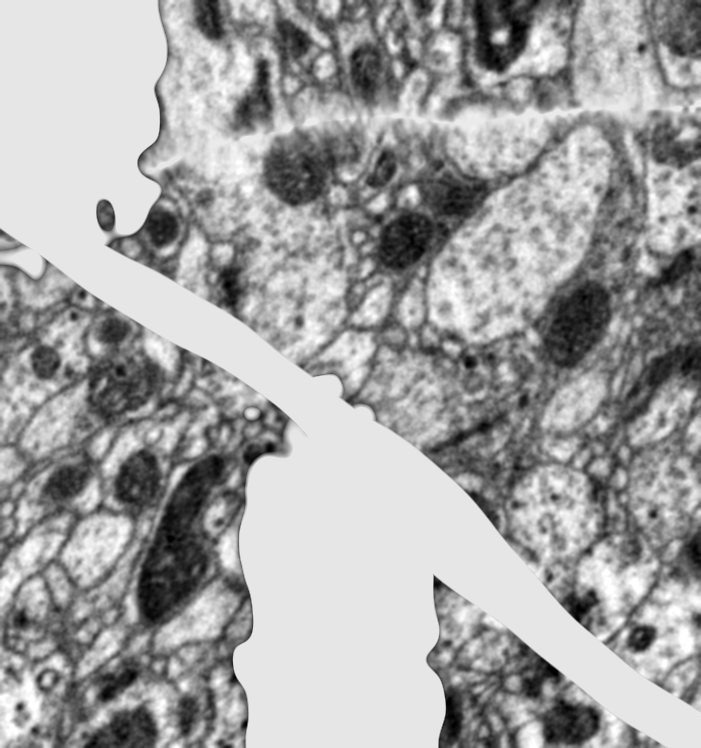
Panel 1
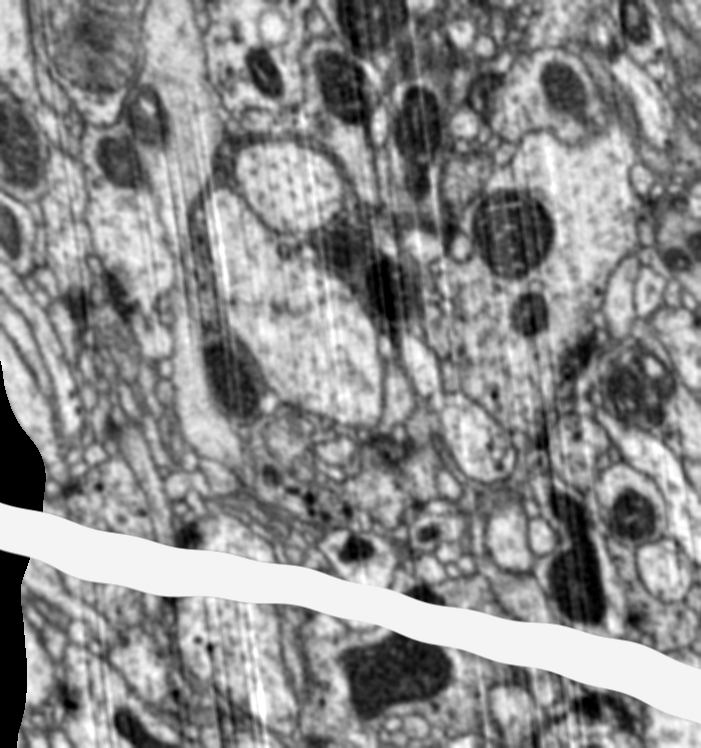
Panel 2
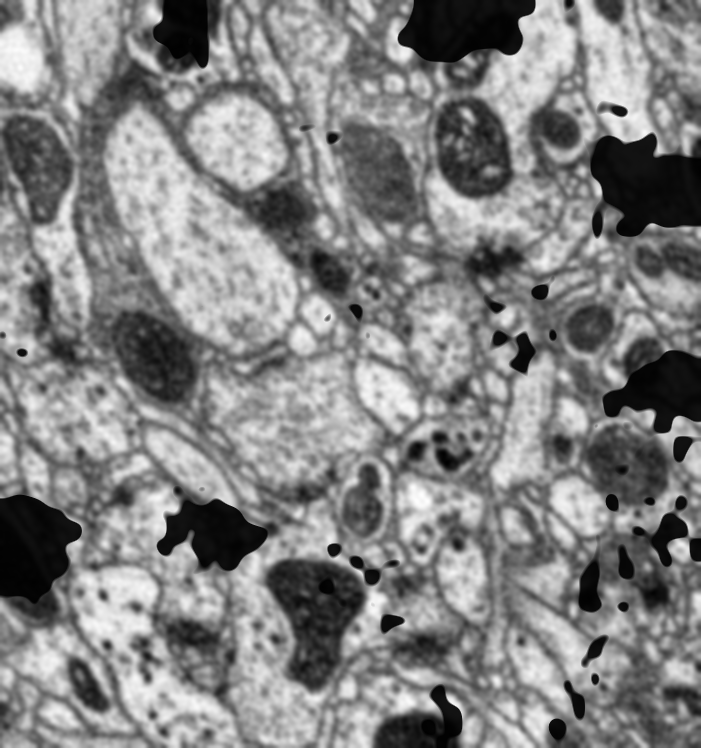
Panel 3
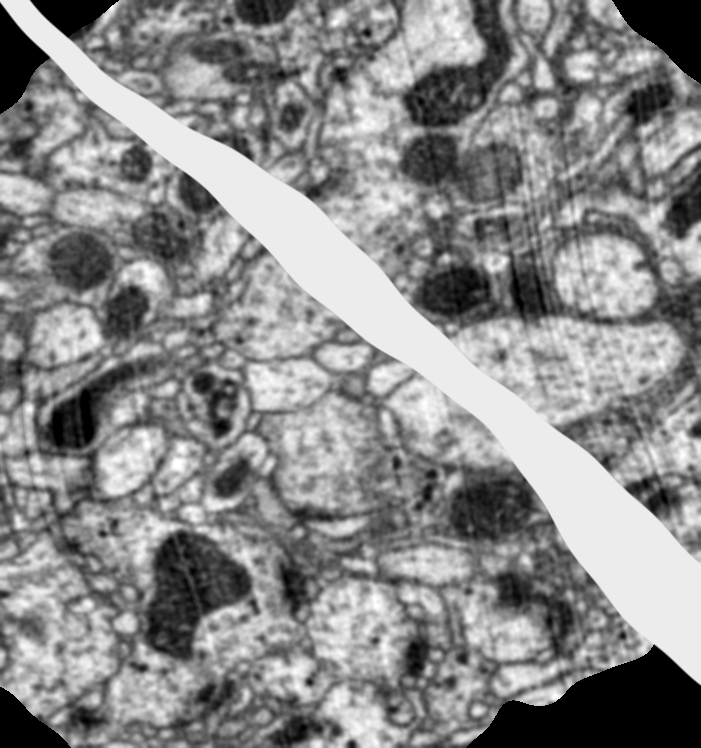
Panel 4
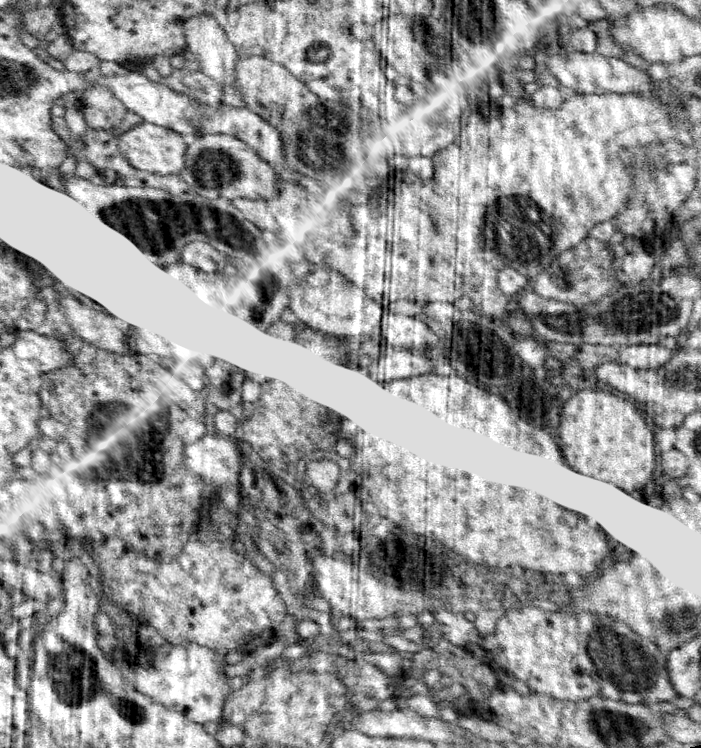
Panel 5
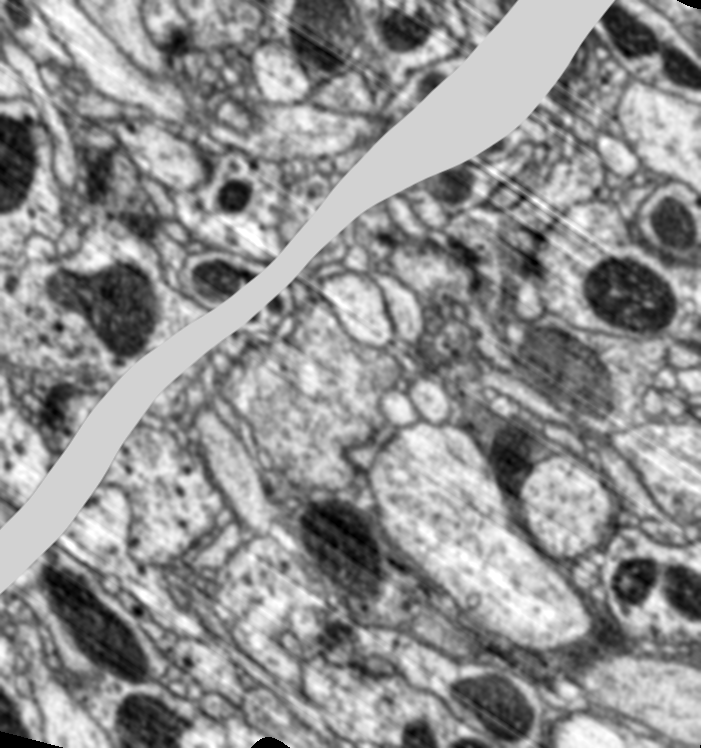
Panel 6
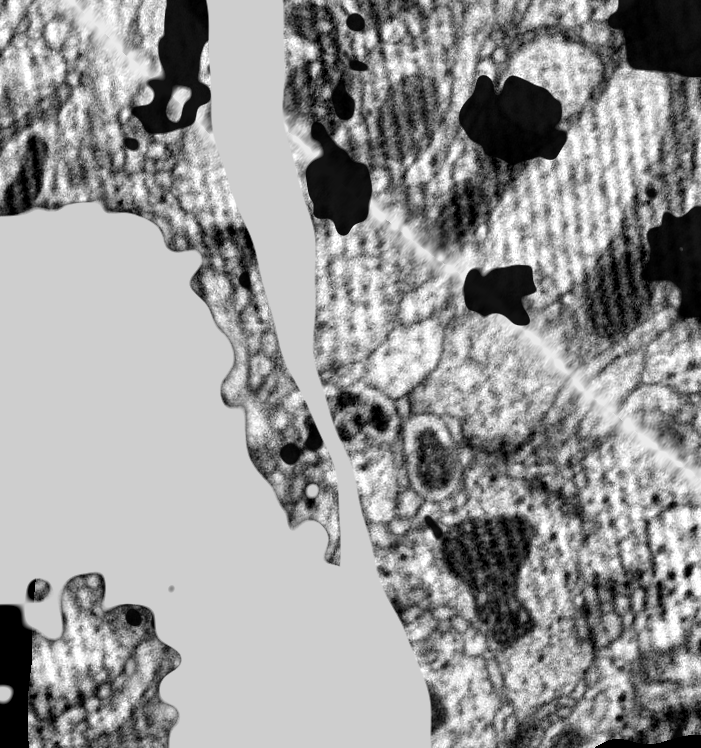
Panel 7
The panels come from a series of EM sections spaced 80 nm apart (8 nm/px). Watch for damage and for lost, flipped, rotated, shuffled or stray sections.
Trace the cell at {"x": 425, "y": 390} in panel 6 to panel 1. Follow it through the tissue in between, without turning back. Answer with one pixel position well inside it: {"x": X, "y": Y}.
{"x": 410, "y": 312}

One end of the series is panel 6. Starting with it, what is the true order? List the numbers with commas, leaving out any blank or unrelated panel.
6, 3, 7, 4, 1, 5, 2

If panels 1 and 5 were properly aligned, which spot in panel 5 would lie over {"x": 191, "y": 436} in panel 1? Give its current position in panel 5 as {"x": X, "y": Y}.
{"x": 266, "y": 211}

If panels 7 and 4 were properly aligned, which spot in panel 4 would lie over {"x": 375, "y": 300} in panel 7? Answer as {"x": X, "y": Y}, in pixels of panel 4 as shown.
{"x": 302, "y": 321}

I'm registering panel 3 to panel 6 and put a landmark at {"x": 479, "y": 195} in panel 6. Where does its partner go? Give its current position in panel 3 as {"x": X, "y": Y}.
{"x": 532, "y": 318}

